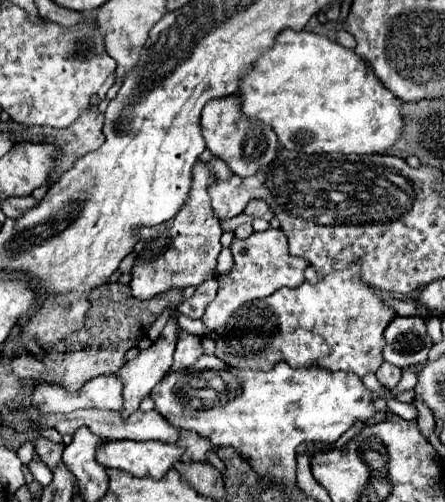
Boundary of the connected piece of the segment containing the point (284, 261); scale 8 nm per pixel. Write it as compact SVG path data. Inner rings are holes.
M266 229L262 233L252 233L248 239L232 241L232 255L234 255L234 269L230 271L230 281L218 289L216 299L206 307L202 323L216 331L226 325L226 321L238 311L244 303L254 299L264 299L276 293L282 287L298 287L304 281L304 271L308 261L304 257L294 257L288 251L286 235L280 229Z

